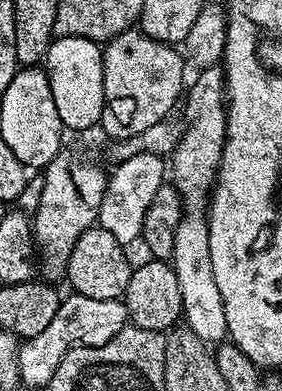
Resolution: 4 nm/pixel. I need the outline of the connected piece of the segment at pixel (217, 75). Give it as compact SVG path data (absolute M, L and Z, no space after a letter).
M215 65L204 67L198 74L201 75L194 82L192 79L188 83L183 98L185 130L183 126L171 155L171 185L181 197L181 219L179 228L175 228L171 265L175 280L179 280L184 325L206 344L220 344L226 341L229 329L227 312L223 312L223 296L219 296L215 271L211 268L209 204L225 147L225 72L220 65Z

